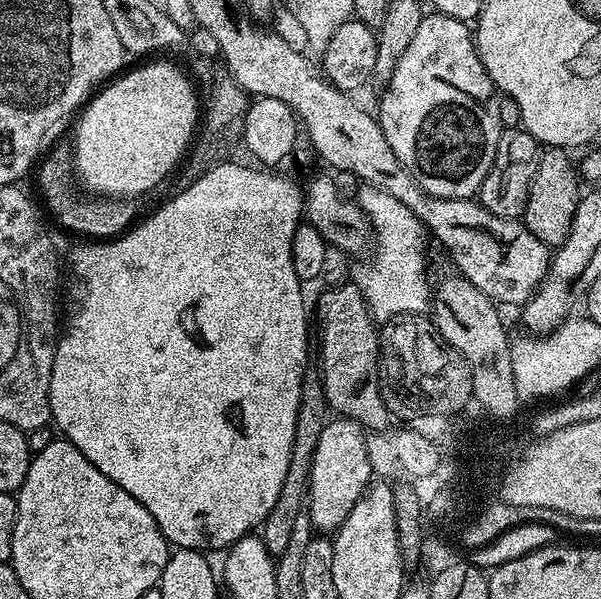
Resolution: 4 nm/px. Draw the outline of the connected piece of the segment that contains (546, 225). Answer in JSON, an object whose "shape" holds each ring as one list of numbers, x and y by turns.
{"shape":[[561,148,540,151,535,180,531,180,531,192,527,196,527,208,523,215,525,227,547,248,556,248,565,243,583,197,583,182,578,167,565,154,568,153]]}

